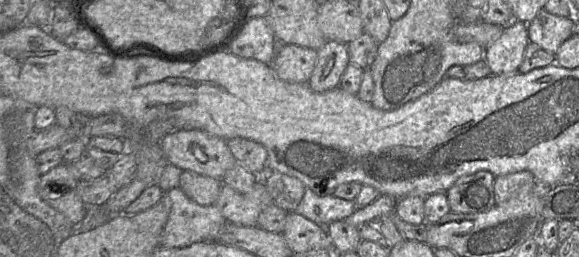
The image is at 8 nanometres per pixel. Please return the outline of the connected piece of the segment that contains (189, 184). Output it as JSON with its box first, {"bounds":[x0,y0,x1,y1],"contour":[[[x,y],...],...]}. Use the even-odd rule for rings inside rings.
{"bounds":[180,171,222,206],"contour":[[[182,171],[180,175],[181,190],[201,206],[216,204],[222,185],[221,180],[192,171]]]}

